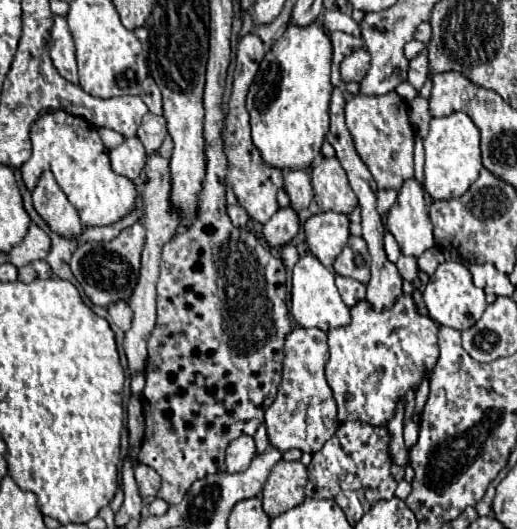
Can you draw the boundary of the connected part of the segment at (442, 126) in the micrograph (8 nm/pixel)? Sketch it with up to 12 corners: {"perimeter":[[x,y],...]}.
{"perimeter":[[465,113],[431,119],[425,183],[459,199],[481,171],[479,131]]}

